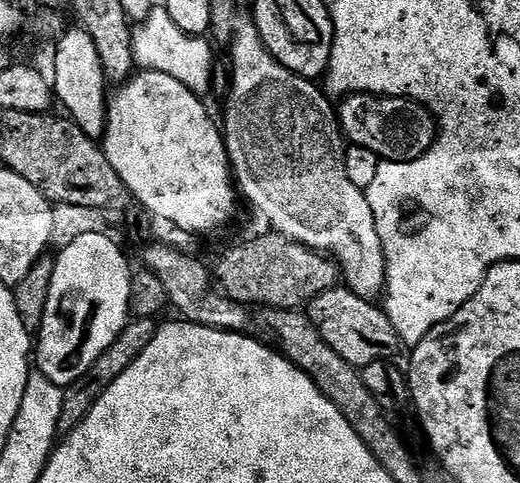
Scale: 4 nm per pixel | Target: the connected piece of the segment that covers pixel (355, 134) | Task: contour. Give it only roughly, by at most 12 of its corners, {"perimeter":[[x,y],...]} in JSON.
{"perimeter":[[351,93],[343,136],[383,161],[413,163],[438,137],[423,103]]}

